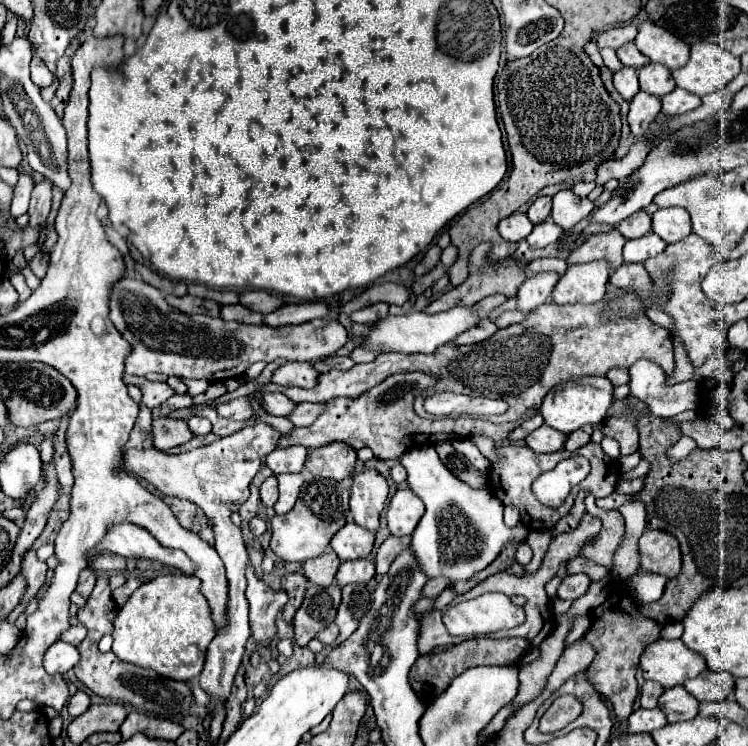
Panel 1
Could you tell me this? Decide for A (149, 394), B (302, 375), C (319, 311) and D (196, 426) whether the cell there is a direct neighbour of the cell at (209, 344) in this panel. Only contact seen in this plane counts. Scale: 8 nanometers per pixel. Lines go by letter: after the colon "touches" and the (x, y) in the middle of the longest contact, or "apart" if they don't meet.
A: touches (134, 375)
B: touches (300, 361)
C: touches (293, 324)
D: apart

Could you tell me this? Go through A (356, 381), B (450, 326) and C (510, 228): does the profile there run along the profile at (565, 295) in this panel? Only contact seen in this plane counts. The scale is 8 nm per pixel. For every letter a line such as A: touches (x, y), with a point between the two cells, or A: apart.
A: touches (574, 303)
B: apart
C: apart

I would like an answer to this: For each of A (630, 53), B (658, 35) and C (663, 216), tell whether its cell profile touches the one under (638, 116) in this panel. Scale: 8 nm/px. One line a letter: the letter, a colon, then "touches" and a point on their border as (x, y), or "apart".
A: apart
B: apart
C: apart

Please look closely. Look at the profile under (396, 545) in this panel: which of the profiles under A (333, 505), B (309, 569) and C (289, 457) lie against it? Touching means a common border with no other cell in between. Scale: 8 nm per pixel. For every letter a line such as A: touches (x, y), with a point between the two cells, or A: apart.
A: apart
B: apart
C: apart

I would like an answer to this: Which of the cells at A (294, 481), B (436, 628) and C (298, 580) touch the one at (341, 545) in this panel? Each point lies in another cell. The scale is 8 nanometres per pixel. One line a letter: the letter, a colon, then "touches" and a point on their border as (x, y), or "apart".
A: apart
B: apart
C: apart

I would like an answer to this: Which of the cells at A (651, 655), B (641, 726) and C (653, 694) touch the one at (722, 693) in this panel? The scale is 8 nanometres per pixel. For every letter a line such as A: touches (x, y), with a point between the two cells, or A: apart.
A: touches (693, 676)
B: apart
C: apart

